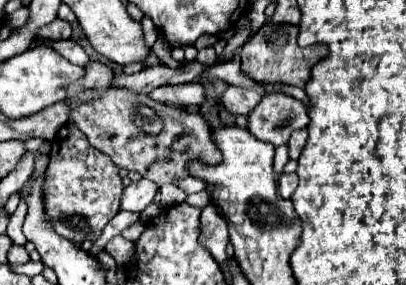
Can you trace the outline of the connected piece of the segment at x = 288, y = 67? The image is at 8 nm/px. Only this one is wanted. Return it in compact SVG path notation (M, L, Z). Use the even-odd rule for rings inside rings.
M266 21L264 27L250 37L242 49L240 49L240 59L242 59L242 69L256 81L262 83L272 83L272 81L282 81L288 85L304 87L310 79L310 69L328 53L326 45L312 45L302 49L296 43L298 37L298 27L296 25L276 25L272 21Z

